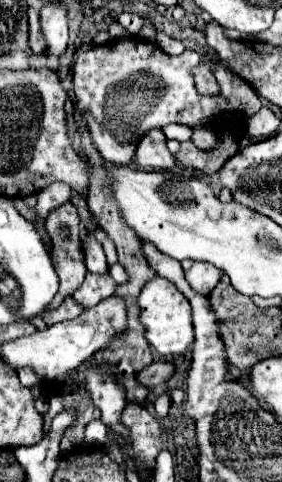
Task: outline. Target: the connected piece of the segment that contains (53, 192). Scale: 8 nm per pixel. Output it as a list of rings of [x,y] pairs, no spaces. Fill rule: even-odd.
[[[52,182],[50,186],[46,186],[46,188],[38,194],[34,226],[36,226],[38,234],[42,236],[42,242],[44,242],[44,246],[46,246],[48,252],[50,252],[50,238],[48,238],[46,228],[44,228],[44,220],[46,220],[46,216],[50,214],[50,210],[54,210],[54,208],[70,202],[70,196],[72,196],[72,188],[70,188],[66,182]]]

